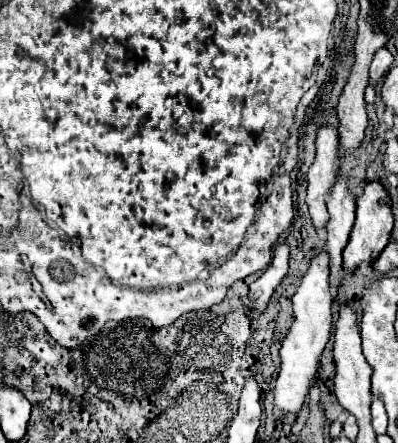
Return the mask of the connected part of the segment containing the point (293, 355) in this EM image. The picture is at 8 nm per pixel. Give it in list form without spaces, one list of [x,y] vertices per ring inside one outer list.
[[[320,252],[312,260],[306,276],[302,278],[300,288],[292,296],[292,304],[294,304],[294,322],[292,322],[290,330],[286,332],[286,338],[284,338],[282,348],[280,348],[282,366],[280,366],[276,386],[274,386],[274,404],[284,414],[284,418],[288,418],[288,414],[292,418],[298,418],[298,414],[302,412],[302,406],[306,402],[310,388],[320,378],[320,356],[322,356],[322,352],[324,352],[324,348],[330,340],[332,294],[328,290],[328,258],[326,258],[326,252]]]

